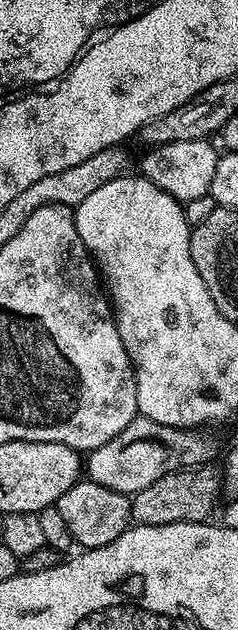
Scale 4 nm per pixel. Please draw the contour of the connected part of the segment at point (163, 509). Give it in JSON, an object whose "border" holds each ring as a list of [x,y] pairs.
{"border":[[[210,464],[197,465],[194,469],[178,469],[175,473],[161,475],[157,483],[149,483],[145,491],[134,494],[131,497],[131,520],[136,525],[168,525],[178,521],[202,521],[206,522],[207,517],[215,509],[215,504],[221,501],[221,473],[218,468]]]}

